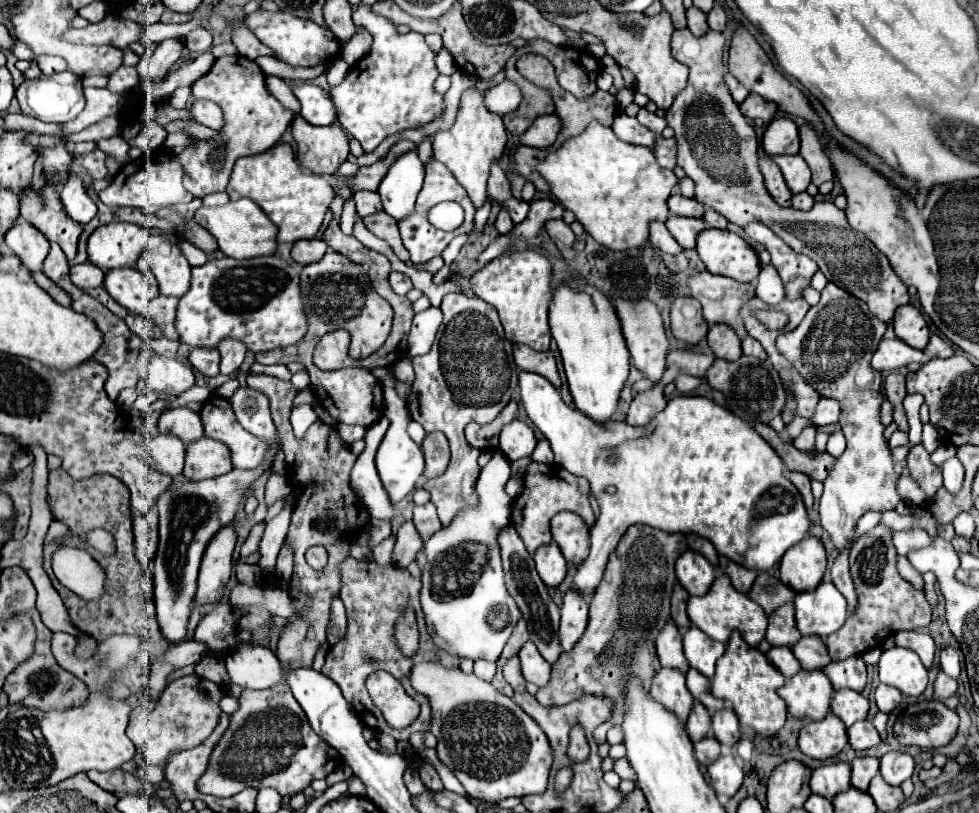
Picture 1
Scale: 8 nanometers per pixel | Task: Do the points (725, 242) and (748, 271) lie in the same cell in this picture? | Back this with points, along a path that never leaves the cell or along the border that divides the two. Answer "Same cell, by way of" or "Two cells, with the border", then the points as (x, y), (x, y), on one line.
Same cell, by way of (733, 253), (738, 257)

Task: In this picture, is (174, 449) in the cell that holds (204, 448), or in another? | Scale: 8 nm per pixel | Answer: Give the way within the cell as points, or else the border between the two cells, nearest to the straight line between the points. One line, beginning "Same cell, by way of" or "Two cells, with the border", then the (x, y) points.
Two cells, with the border (182, 477), (183, 468), (185, 465), (187, 444)

